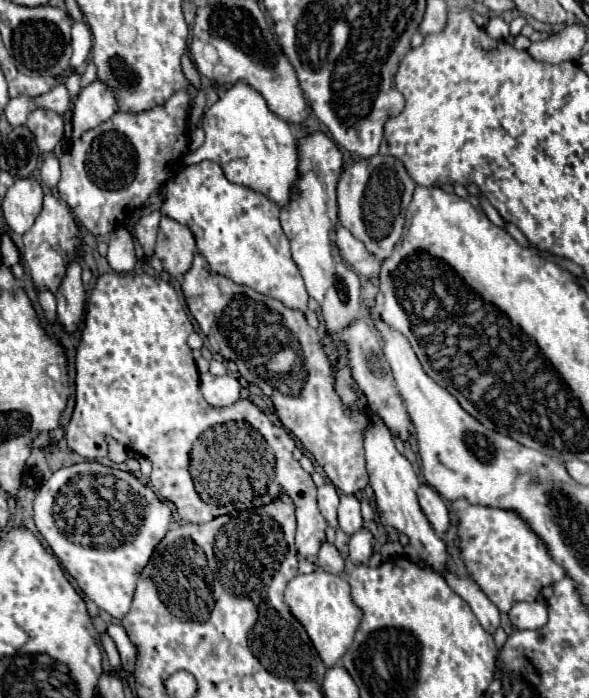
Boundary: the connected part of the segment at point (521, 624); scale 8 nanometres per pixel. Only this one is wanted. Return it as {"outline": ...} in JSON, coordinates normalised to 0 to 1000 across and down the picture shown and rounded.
{"outline":[[[907,861],[907,864],[873,864],[866,872],[866,890],[879,901],[917,901],[930,890],[927,867]]]}

